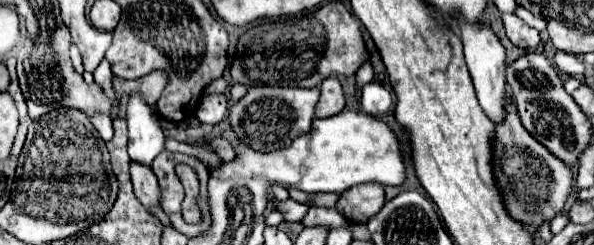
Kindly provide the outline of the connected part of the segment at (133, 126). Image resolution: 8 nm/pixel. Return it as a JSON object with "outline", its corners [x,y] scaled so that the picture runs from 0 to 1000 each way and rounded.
{"outline":[[[221,380],[210,494],[217,518],[217,641],[231,665],[254,673],[254,649],[274,616],[278,576],[268,478],[261,478],[258,445],[234,380]]]}

